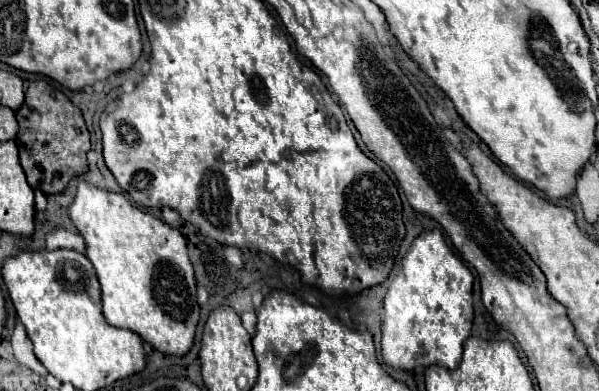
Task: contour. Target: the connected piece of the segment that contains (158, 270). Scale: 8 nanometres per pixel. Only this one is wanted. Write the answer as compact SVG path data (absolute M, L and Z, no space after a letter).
M81 182L73 204L69 206L71 220L85 238L85 256L93 262L97 278L103 292L103 314L109 324L125 330L133 330L155 350L173 356L185 356L195 340L195 330L199 324L199 304L197 304L197 284L193 274L193 264L187 254L187 242L177 228L169 228L159 218L139 210L125 196L95 188Z

